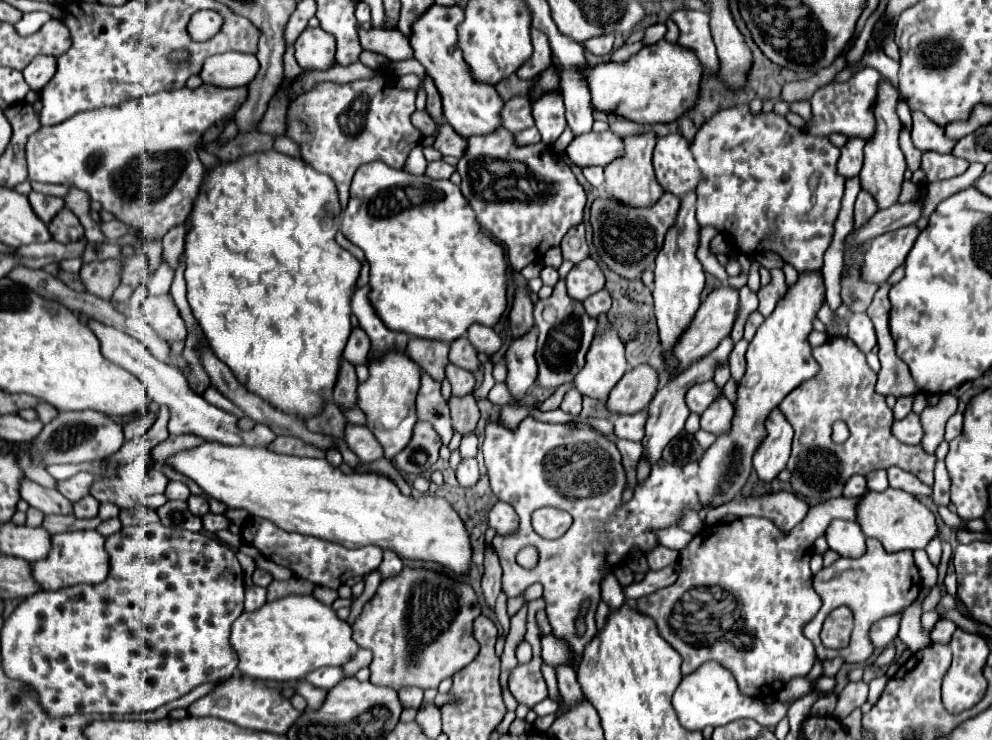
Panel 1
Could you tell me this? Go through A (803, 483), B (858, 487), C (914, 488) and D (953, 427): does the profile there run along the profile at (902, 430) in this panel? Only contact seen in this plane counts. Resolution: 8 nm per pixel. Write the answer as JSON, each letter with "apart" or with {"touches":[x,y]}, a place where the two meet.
{"A":{"touches":[899,439]},"B":"apart","C":"apart","D":"apart"}

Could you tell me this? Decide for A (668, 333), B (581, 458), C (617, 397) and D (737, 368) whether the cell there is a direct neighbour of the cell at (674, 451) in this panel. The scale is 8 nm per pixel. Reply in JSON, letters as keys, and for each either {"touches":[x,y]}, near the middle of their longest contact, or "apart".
{"A":"apart","B":{"touches":[677,463]},"C":"apart","D":"apart"}

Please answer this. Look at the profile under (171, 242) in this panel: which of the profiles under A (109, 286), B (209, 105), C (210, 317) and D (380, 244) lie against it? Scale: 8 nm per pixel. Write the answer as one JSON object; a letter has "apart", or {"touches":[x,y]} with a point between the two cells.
{"A":"apart","B":{"touches":[172,227]},"C":{"touches":[184,242]},"D":"apart"}

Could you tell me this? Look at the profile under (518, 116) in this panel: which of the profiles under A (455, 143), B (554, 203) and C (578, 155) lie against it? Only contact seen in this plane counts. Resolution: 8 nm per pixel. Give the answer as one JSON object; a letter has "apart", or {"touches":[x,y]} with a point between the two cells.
{"A":"apart","B":{"touches":[507,129]},"C":"apart"}

